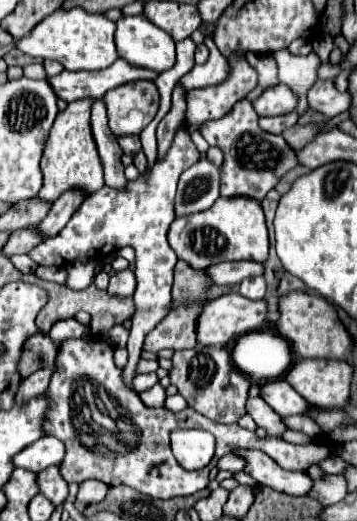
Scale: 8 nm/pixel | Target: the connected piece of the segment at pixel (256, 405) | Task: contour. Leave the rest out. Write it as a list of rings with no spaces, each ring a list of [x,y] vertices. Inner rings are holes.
[[[249,398],[247,412],[253,414],[255,424],[263,428],[269,438],[281,438],[289,430],[283,422],[283,416],[279,416],[273,408],[269,408],[269,404],[263,402],[261,398]]]

